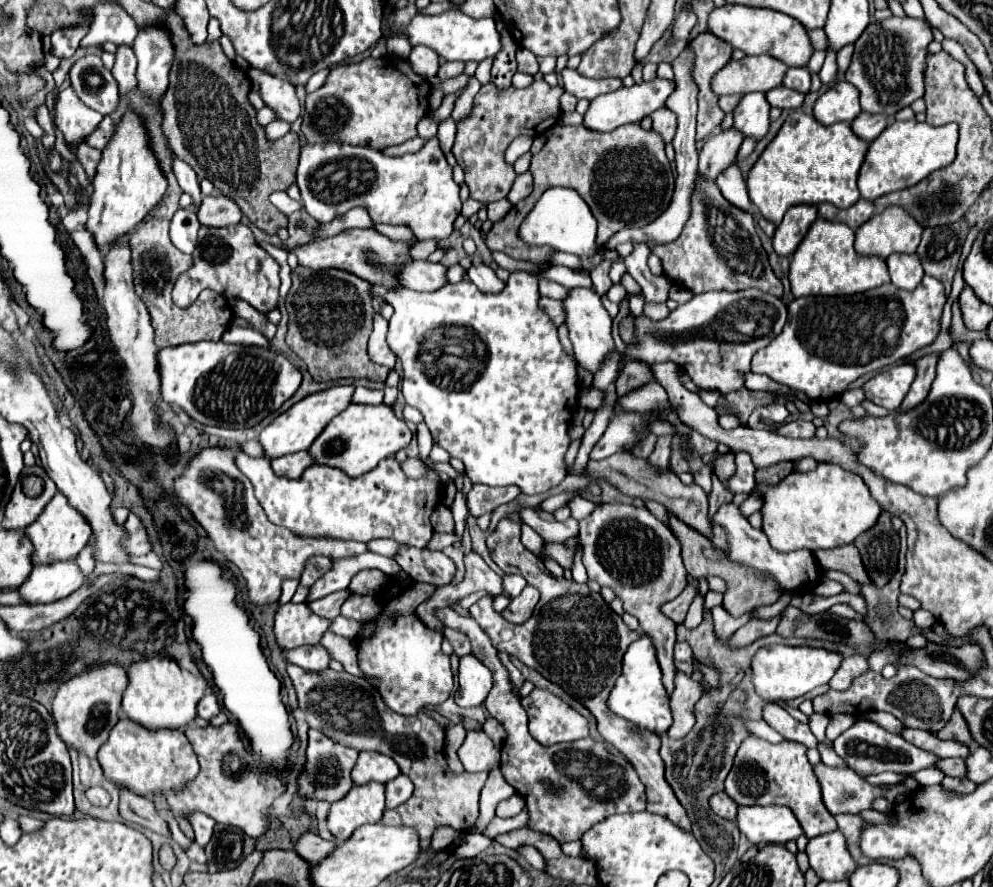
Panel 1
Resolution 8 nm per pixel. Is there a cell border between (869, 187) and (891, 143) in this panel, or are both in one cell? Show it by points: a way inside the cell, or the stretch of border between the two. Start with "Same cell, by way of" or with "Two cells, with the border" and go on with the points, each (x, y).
Same cell, by way of (883, 166)

